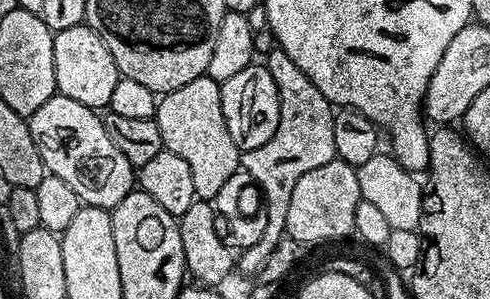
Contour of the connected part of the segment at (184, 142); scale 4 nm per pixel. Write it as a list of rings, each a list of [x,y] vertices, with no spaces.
[[[206,74],[187,82],[187,86],[179,86],[179,90],[164,93],[158,99],[155,119],[164,151],[179,154],[191,169],[197,199],[216,201],[227,178],[241,168],[242,153],[231,138],[231,130],[227,130],[227,118],[223,118],[221,84]]]

